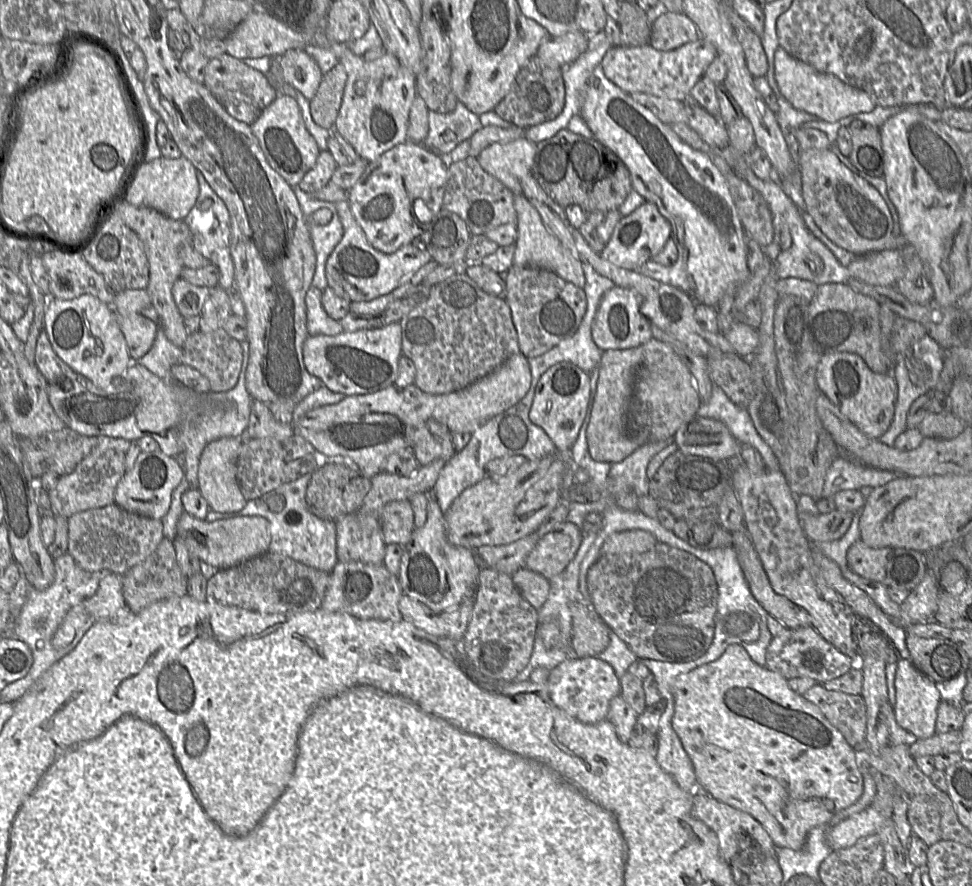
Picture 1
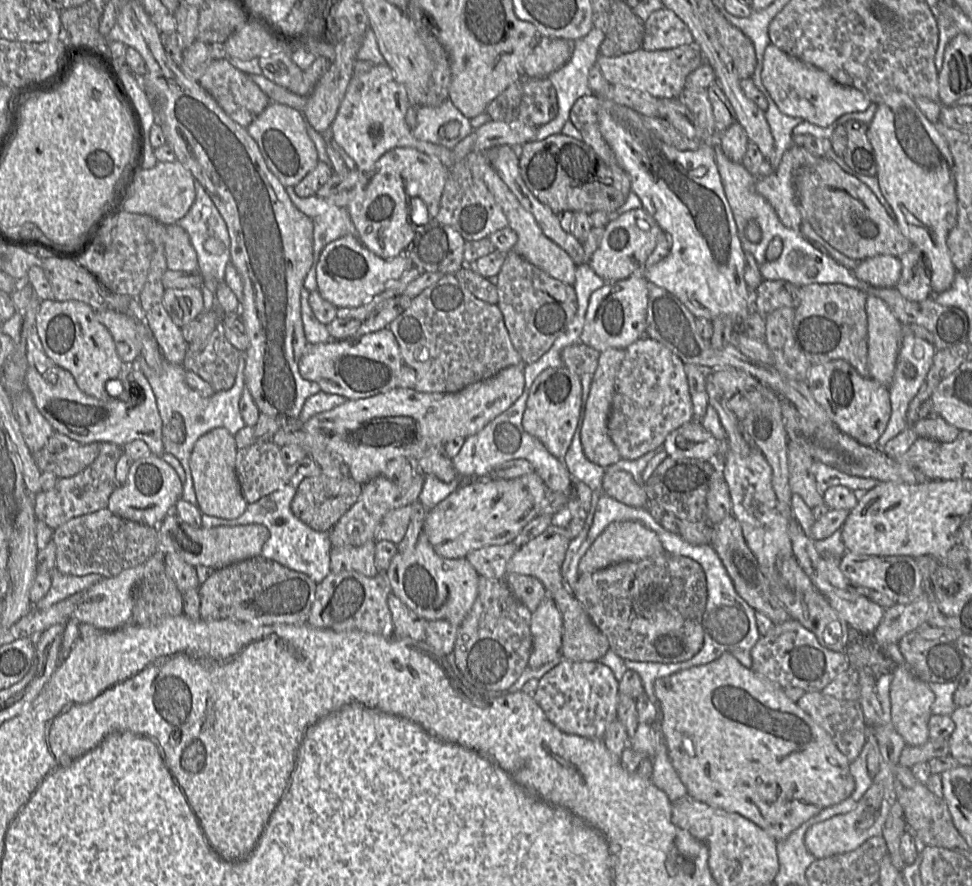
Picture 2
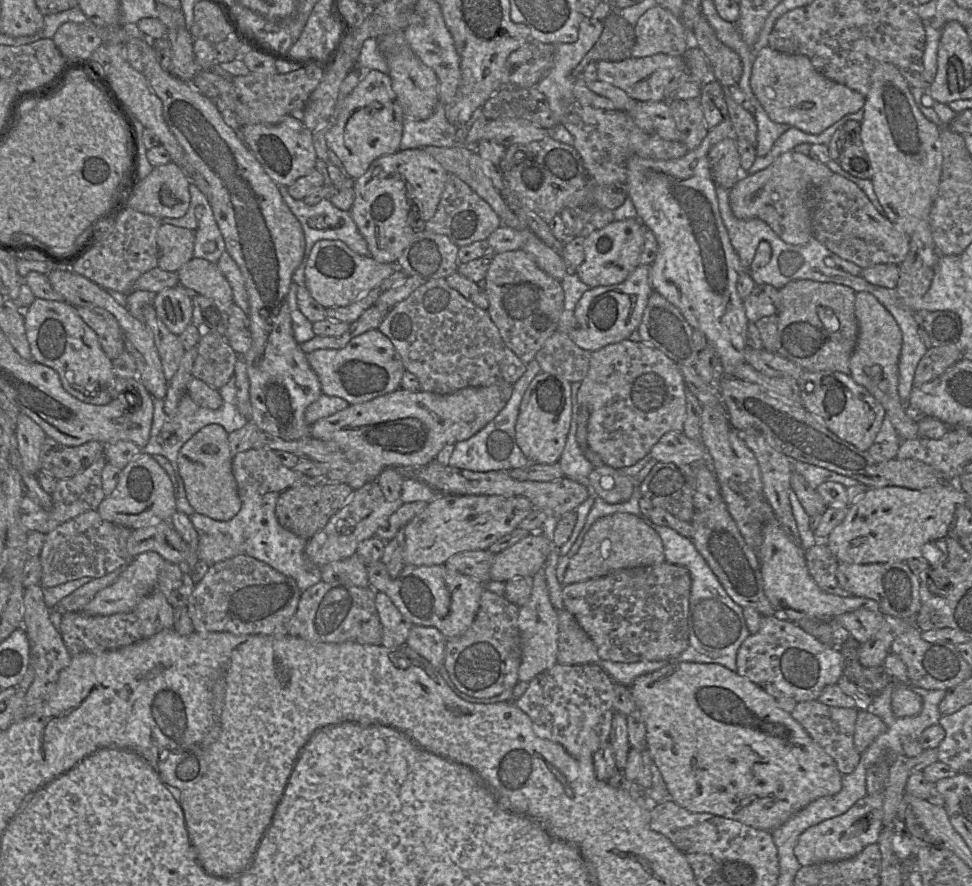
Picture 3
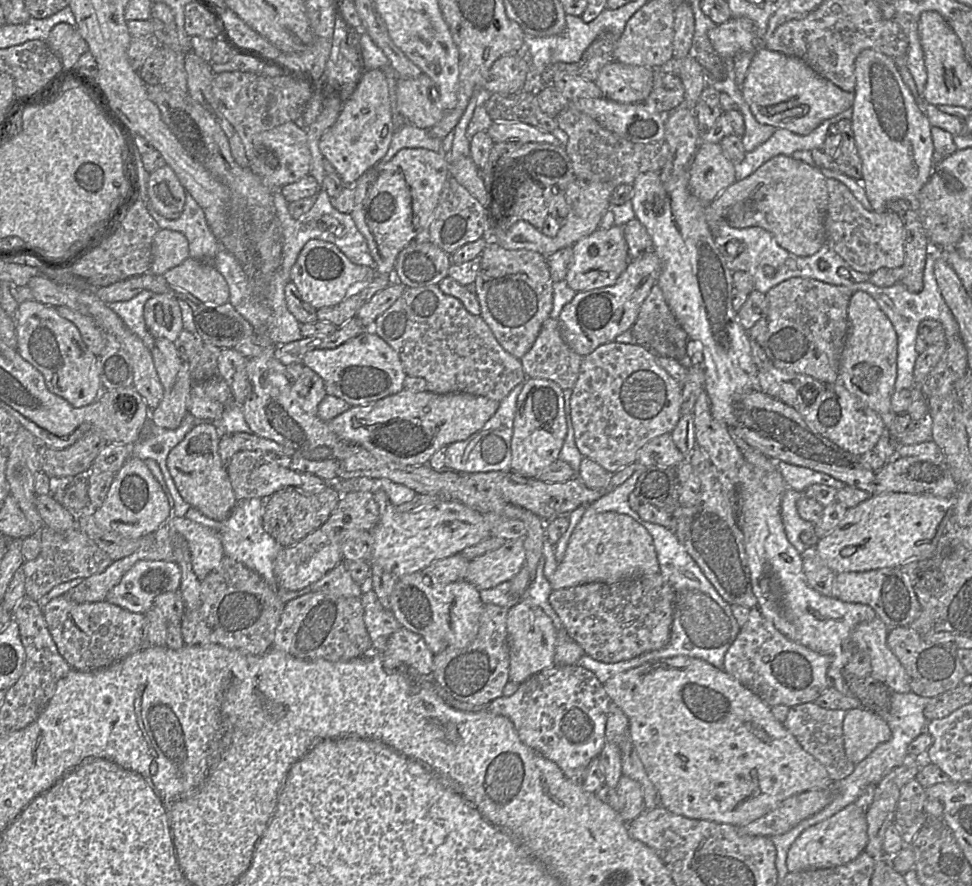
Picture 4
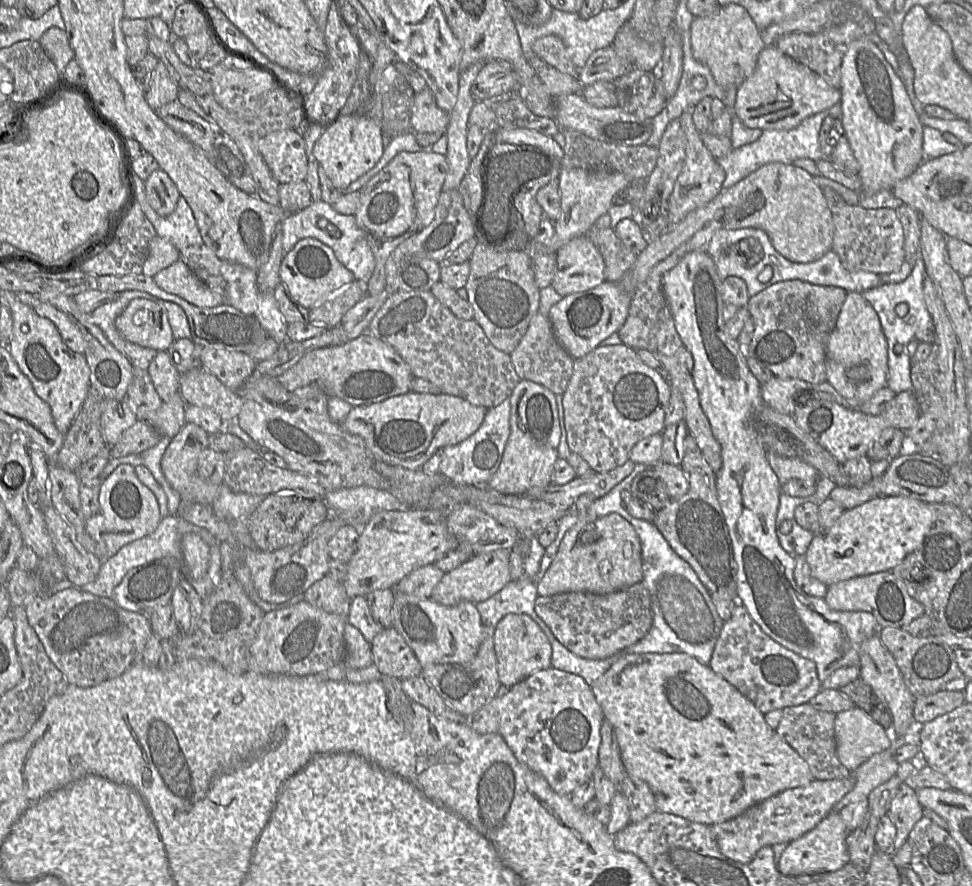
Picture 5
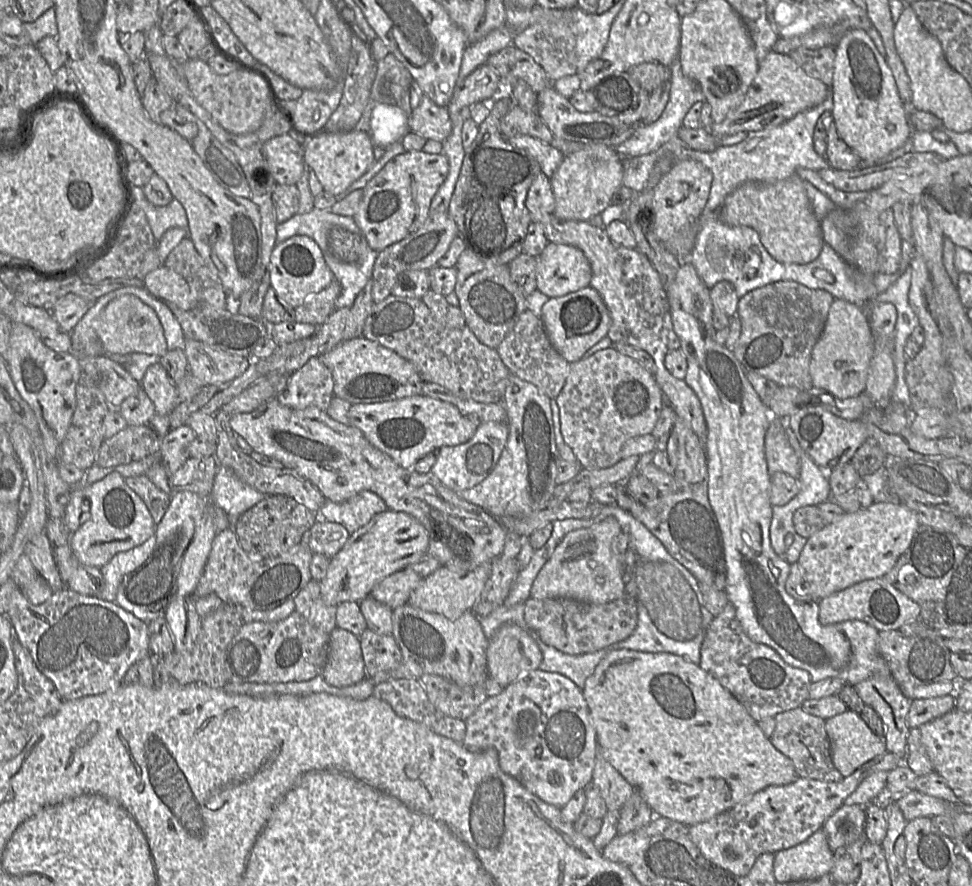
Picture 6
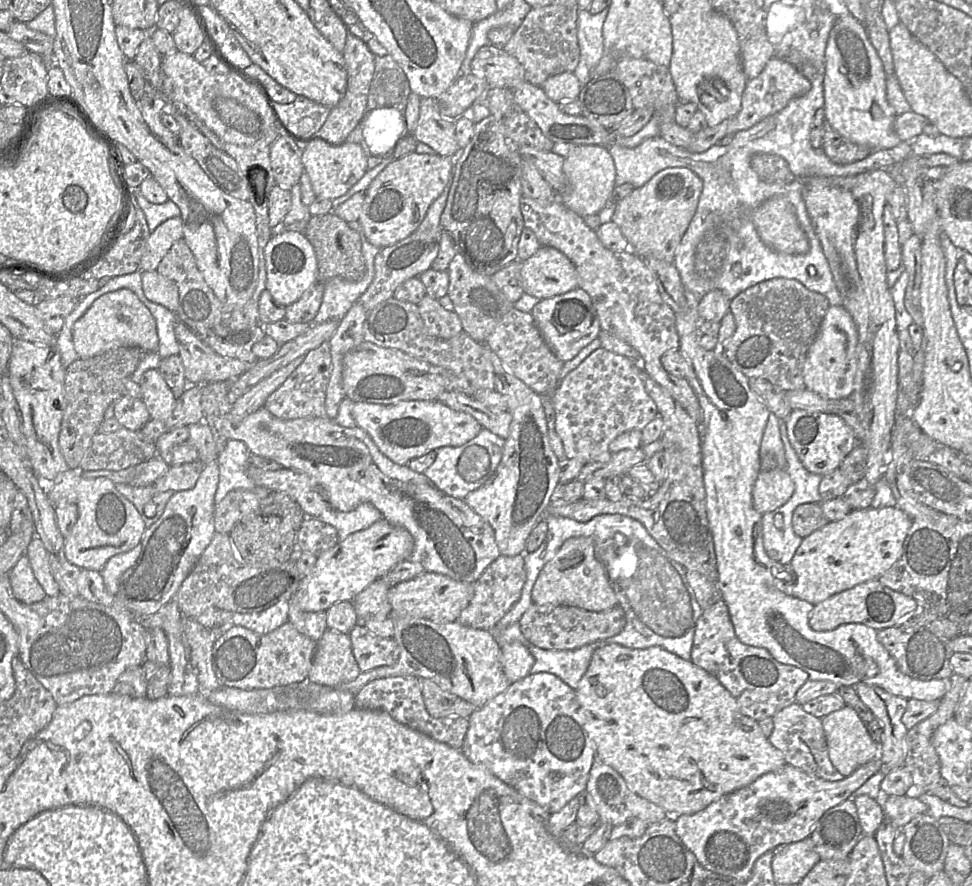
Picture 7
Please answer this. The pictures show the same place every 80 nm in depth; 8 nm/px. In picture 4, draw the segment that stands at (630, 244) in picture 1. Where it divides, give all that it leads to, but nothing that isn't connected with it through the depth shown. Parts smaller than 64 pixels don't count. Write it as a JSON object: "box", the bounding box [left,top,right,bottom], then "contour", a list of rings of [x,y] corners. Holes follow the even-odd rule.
{"box":[564,225,630,293],"contour":[[[618,225],[595,230],[576,242],[572,250],[573,259],[564,280],[577,293],[614,285],[630,261],[623,226]]]}

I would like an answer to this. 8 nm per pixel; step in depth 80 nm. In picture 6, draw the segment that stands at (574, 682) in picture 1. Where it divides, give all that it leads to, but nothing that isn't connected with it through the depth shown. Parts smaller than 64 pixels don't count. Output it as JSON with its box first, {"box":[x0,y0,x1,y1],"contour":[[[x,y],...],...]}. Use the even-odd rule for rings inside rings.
{"box":[462,669,598,808],"contour":[[[536,669],[509,684],[500,694],[488,697],[466,719],[466,724],[462,741],[465,748],[472,752],[494,748],[502,771],[548,804],[562,808],[578,790],[591,783],[598,751],[596,730],[582,689],[566,676]]]}

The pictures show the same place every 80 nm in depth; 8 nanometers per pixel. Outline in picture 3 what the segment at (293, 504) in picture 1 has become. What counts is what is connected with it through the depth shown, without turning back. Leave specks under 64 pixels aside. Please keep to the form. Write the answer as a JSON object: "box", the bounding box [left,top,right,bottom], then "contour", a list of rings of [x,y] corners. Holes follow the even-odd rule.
{"box":[189,493,321,592],"contour":[[[267,493],[243,502],[240,511],[229,521],[216,521],[199,513],[189,516],[195,529],[204,534],[229,535],[242,546],[242,554],[266,563],[276,571],[293,578],[304,592],[321,581],[321,568],[315,566],[305,555],[306,539],[283,528],[276,517],[275,508],[280,493]]]}

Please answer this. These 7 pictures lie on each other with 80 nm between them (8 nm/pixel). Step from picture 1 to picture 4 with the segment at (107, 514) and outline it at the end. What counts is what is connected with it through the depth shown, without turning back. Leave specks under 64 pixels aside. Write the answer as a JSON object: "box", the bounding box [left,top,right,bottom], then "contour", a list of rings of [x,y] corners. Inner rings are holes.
{"box":[20,522,113,600],"contour":[[[77,522],[76,527],[62,532],[44,526],[38,536],[41,541],[40,553],[20,567],[25,574],[25,595],[33,600],[39,600],[61,583],[100,574],[113,563],[113,560],[78,527]]]}

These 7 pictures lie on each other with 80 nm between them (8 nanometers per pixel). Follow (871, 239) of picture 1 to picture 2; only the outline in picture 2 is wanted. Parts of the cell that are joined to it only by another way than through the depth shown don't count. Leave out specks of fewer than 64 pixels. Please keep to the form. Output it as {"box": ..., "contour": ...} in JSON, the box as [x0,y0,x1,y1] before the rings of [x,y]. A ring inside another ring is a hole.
{"box":[795,157,912,261],"contour":[[[819,157],[817,164],[797,170],[795,188],[803,217],[822,239],[845,256],[858,261],[877,255],[892,255],[900,258],[911,249],[912,242],[902,234],[896,222],[869,187],[844,172],[828,157]]]}

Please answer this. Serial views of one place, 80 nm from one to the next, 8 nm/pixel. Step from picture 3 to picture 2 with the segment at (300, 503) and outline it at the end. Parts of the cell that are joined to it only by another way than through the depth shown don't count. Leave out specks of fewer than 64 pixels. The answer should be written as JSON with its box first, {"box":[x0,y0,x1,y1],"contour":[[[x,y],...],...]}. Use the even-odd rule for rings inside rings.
{"box":[291,473,363,532],"contour":[[[323,473],[307,477],[299,482],[291,502],[293,514],[315,531],[328,532],[339,519],[355,504],[361,495],[363,485],[349,475],[329,477]]]}

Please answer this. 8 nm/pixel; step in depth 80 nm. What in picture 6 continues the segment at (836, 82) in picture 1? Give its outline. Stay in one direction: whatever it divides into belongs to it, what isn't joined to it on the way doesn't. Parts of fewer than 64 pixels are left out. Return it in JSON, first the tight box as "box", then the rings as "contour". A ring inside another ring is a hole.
{"box":[707,51,830,141],"contour":[[[770,51],[759,63],[758,71],[741,103],[726,118],[707,129],[718,141],[727,135],[753,132],[777,126],[796,114],[824,102],[830,89],[821,80],[809,76],[789,55]]]}

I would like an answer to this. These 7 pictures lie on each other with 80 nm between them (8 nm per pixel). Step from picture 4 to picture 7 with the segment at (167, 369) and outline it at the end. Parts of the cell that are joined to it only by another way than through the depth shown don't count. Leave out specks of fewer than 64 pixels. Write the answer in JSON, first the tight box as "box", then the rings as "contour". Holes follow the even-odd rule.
{"box":[140,369,177,420],"contour":[[[149,369],[140,381],[141,398],[151,420],[167,419],[173,412],[177,399],[158,369]]]}

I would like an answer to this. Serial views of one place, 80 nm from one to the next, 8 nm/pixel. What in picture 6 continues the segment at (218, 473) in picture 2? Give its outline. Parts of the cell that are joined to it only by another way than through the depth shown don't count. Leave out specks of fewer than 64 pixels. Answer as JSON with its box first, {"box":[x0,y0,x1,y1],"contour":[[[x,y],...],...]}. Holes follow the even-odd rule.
{"box":[159,424,195,477],"contour":[[[187,424],[170,430],[162,437],[159,455],[168,477],[176,473],[189,459],[187,447],[195,439],[195,432]]]}

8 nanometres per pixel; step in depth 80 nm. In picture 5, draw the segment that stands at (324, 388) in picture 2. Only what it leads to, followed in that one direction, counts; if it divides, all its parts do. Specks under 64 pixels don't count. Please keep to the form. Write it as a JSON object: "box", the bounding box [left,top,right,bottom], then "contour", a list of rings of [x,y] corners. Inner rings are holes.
{"box":[277,333,414,406],"contour":[[[364,333],[336,347],[319,348],[306,353],[289,370],[277,376],[288,391],[317,384],[327,397],[337,397],[351,406],[366,406],[411,390],[414,376],[409,365],[389,344]]]}

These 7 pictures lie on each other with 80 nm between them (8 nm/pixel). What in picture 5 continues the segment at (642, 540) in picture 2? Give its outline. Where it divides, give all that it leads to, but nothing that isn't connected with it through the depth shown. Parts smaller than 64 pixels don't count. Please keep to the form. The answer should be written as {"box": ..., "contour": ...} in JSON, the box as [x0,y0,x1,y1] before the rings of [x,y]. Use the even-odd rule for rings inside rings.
{"box":[537,494,642,597],"contour":[[[583,494],[574,503],[572,508],[578,512],[579,520],[564,535],[553,562],[538,582],[537,592],[540,597],[566,592],[609,594],[642,581],[642,548],[634,527],[617,513],[612,513],[596,520],[589,520],[588,511],[594,499],[591,494]]]}

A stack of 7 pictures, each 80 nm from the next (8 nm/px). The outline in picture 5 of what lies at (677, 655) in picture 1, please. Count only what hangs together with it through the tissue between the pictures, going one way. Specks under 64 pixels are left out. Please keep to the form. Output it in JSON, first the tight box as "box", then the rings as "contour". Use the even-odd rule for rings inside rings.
{"box":[534,583,653,659],"contour":[[[641,583],[609,594],[566,592],[539,596],[534,610],[563,646],[587,659],[605,659],[621,652],[641,640],[653,623],[650,598]]]}

